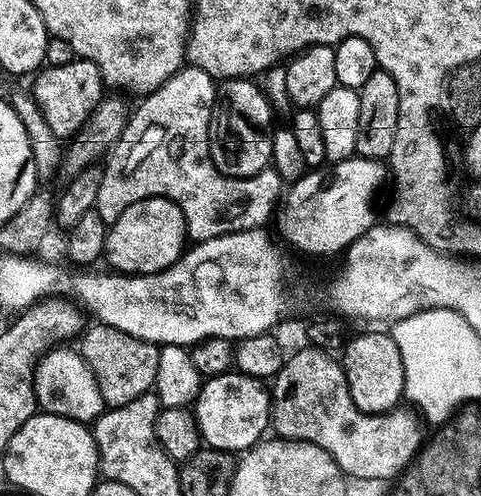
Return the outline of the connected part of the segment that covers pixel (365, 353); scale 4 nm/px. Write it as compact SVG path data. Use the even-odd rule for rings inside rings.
M387 332L364 333L352 339L342 349L342 364L354 407L363 413L387 413L397 408L404 397L404 368L394 339Z

